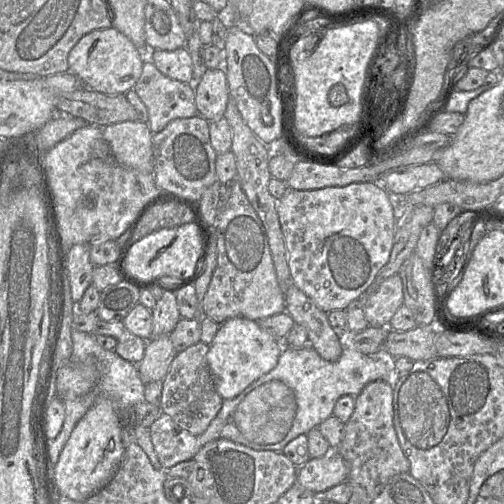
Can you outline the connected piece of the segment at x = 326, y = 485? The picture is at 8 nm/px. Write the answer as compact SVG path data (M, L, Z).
M332 450L320 458L310 458L298 467L296 482L315 494L322 494L331 487L347 481L349 467L342 456Z

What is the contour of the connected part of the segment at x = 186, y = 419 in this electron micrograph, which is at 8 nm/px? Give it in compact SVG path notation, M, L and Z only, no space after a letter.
M199 341L177 353L162 380L160 409L183 430L194 436L201 435L222 407L223 398L216 390L213 376L207 364L209 344Z

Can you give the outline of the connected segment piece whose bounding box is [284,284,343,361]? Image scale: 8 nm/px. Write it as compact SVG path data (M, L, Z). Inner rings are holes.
M294 284L284 293L285 311L295 324L303 326L308 335L308 344L327 361L336 361L342 354L338 333L330 326L326 312Z

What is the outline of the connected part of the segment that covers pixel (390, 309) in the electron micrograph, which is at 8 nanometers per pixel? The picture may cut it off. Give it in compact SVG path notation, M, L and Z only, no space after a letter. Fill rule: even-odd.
M399 274L383 281L377 291L361 305L369 326L388 327L393 315L404 305L403 283Z

